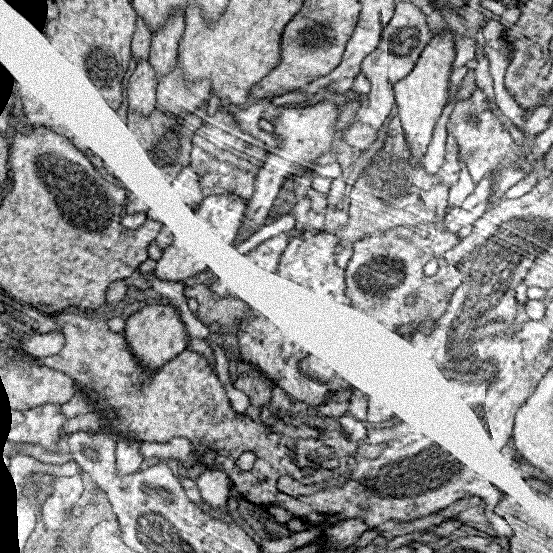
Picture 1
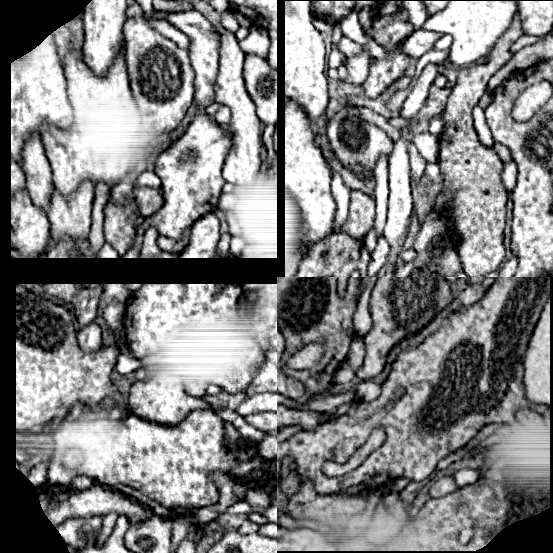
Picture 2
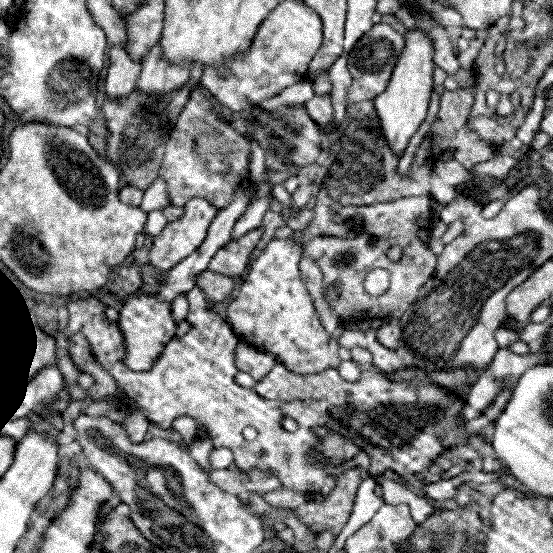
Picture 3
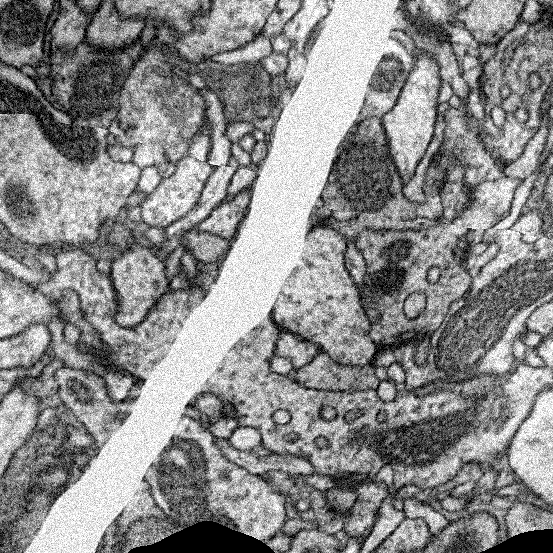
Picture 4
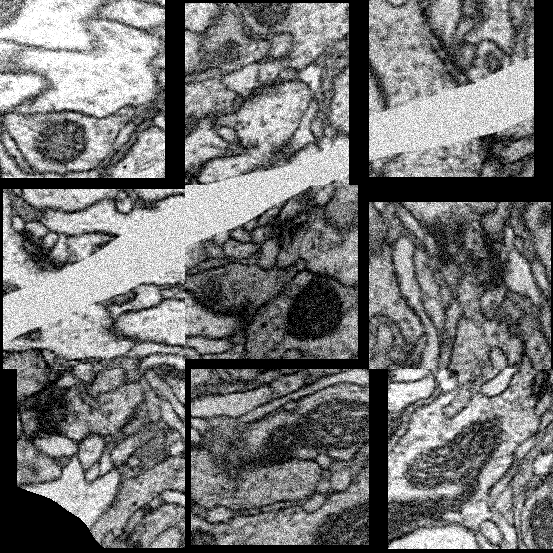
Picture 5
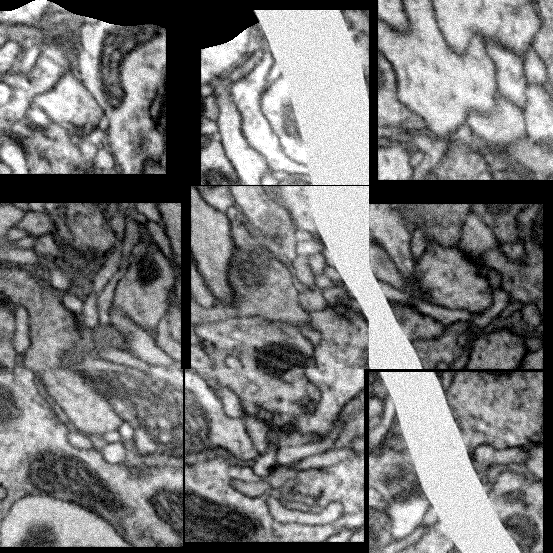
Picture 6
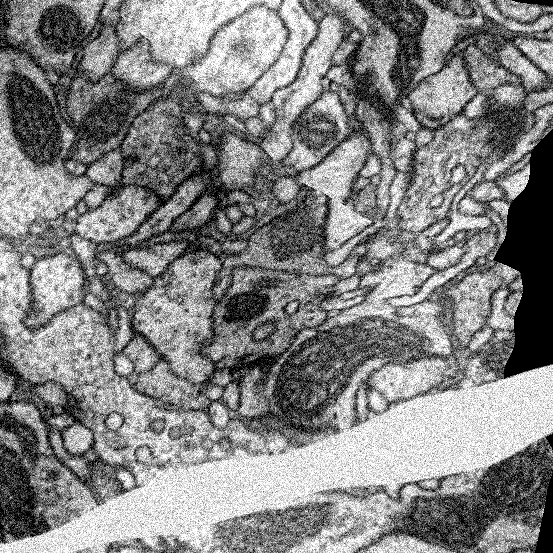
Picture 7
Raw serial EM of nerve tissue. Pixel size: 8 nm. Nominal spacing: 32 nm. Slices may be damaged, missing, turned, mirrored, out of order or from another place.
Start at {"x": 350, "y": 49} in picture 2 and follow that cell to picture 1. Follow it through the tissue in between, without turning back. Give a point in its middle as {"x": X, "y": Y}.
{"x": 508, "y": 20}

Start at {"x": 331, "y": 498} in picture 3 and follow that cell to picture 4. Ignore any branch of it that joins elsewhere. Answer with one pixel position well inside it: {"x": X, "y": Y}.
{"x": 369, "y": 496}

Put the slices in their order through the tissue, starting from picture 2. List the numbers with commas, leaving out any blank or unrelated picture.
2, 5, 6, 1, 7, 4, 3

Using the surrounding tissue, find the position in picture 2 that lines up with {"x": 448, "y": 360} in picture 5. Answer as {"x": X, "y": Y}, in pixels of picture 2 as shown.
{"x": 328, "y": 420}

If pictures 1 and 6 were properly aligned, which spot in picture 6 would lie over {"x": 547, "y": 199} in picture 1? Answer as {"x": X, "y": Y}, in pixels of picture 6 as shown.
{"x": 78, "y": 368}

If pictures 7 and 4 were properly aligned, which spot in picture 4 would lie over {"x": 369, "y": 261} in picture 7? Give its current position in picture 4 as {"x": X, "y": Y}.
{"x": 450, "y": 190}

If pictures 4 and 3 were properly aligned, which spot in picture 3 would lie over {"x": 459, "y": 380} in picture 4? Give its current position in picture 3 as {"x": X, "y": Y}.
{"x": 434, "y": 364}

